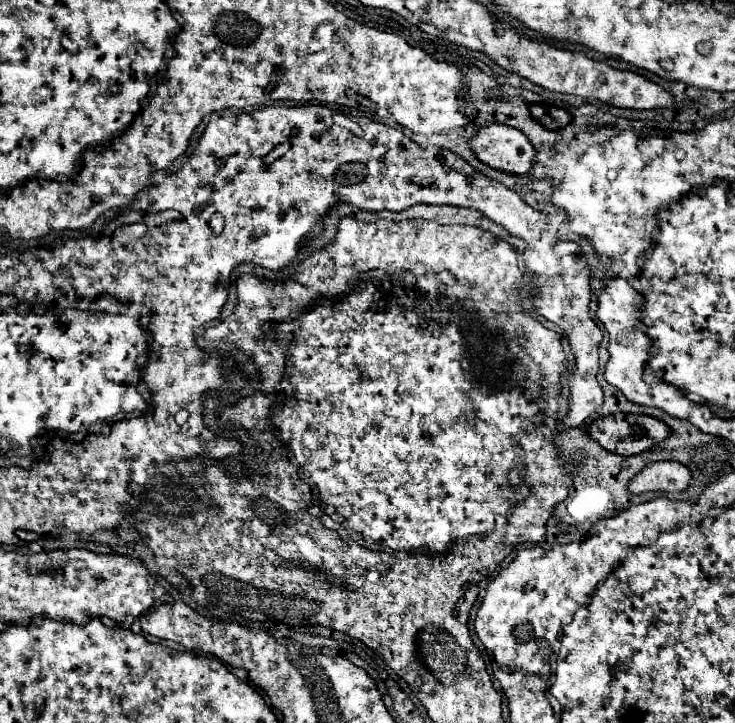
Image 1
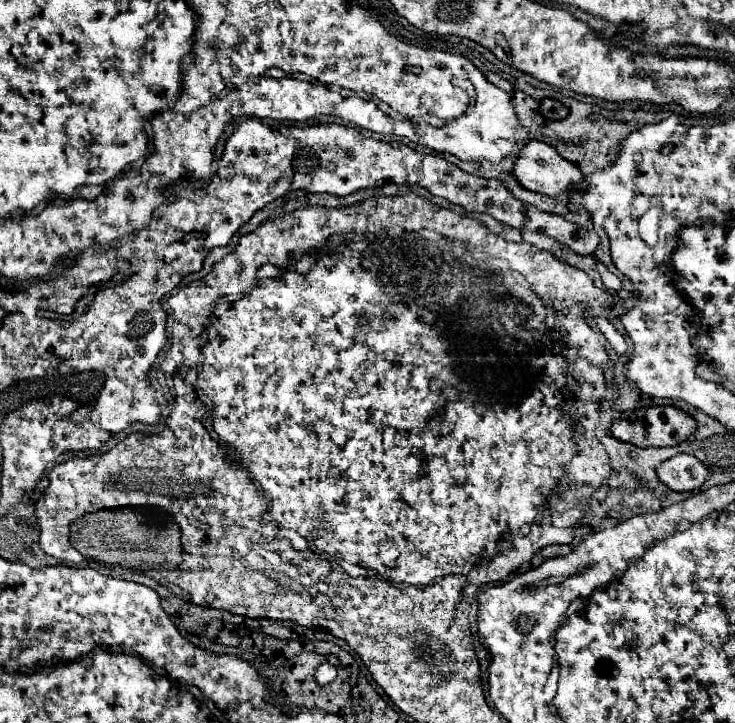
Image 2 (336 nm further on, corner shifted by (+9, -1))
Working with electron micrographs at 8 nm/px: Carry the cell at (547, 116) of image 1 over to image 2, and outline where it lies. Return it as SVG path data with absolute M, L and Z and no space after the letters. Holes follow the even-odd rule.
M545 98L545 100L541 102L541 114L543 114L547 120L563 120L563 118L567 118L569 108L563 106L559 100Z

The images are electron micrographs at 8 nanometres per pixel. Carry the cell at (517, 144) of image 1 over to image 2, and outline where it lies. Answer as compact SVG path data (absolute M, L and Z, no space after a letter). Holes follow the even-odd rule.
M529 140L525 144L525 148L521 150L517 162L515 162L515 178L517 182L531 190L531 192L539 192L539 194L545 194L545 196L559 196L559 194L565 194L569 188L577 188L581 182L583 182L583 174L581 170L565 160L561 154L557 154L557 150L541 140Z

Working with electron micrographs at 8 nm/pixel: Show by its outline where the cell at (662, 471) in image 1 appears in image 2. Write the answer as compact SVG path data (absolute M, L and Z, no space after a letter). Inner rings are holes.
M677 454L657 466L657 476L663 484L677 492L695 492L707 480L709 470L693 454Z

